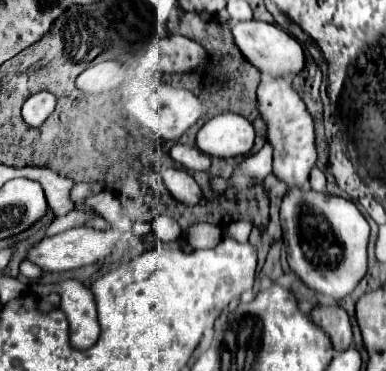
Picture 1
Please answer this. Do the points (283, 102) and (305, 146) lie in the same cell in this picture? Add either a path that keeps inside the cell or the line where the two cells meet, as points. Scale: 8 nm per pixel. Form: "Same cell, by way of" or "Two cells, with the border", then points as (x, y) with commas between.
Same cell, by way of (285, 127), (305, 137)

